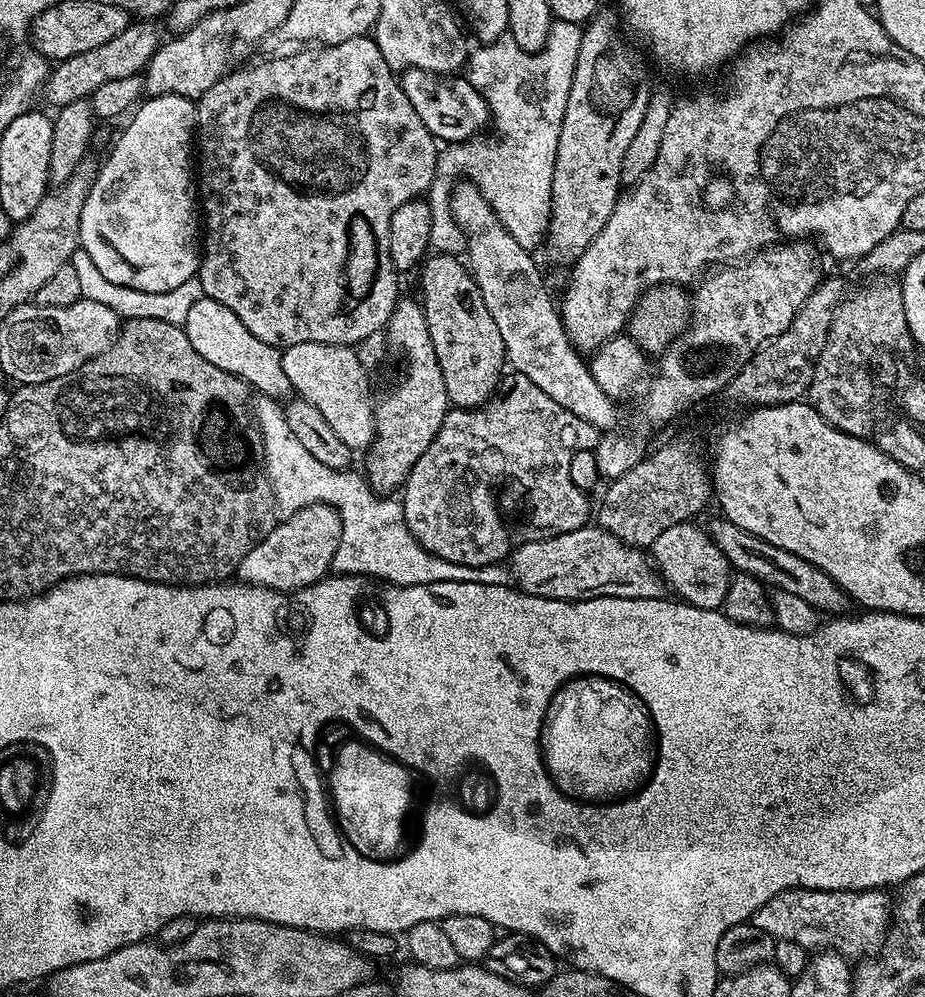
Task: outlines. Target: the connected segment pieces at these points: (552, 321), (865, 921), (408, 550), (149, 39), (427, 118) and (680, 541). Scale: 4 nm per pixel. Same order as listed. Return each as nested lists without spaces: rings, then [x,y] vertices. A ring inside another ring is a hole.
[[[460,182],[451,189],[450,207],[455,227],[464,231],[464,236],[468,239],[467,267],[471,271],[473,279],[476,280],[478,290],[485,300],[486,308],[490,310],[490,315],[494,318],[495,325],[498,326],[499,333],[502,334],[503,345],[505,346],[506,360],[515,371],[520,372],[538,390],[550,394],[558,406],[566,406],[570,414],[582,418],[582,422],[590,422],[590,426],[601,430],[612,430],[616,424],[617,401],[598,386],[592,377],[592,369],[586,363],[585,357],[572,347],[571,340],[568,339],[568,332],[564,329],[564,318],[561,309],[552,301],[544,286],[544,280],[540,277],[540,268],[536,265],[536,260],[529,249],[518,246],[514,238],[502,226],[500,219],[494,214],[494,210],[482,198],[482,194],[474,185],[467,182]]]
[[[795,888],[770,898],[766,906],[752,915],[750,923],[772,935],[775,941],[785,939],[807,950],[831,950],[841,952],[846,958],[864,958],[869,955],[868,948],[879,949],[885,943],[884,931],[888,924],[890,928],[888,895],[884,890],[843,892]]]
[[[255,395],[250,402],[250,410],[254,422],[263,440],[264,473],[270,482],[271,492],[274,494],[275,514],[279,521],[292,517],[306,506],[325,504],[333,508],[340,515],[342,522],[342,536],[338,538],[338,550],[334,550],[331,571],[337,576],[362,576],[371,578],[377,576],[380,580],[388,580],[389,585],[418,586],[419,584],[433,584],[434,582],[478,582],[482,586],[508,584],[510,572],[503,563],[487,564],[481,568],[462,566],[458,562],[446,562],[446,558],[438,558],[438,554],[430,554],[430,550],[423,548],[410,534],[406,526],[406,514],[403,503],[396,498],[385,498],[381,493],[369,487],[367,479],[359,471],[331,469],[314,458],[301,445],[301,441],[290,431],[286,423],[283,407],[279,401],[270,397]]]
[[[129,22],[126,30],[122,30],[122,34],[115,38],[110,38],[110,42],[102,42],[102,46],[94,46],[94,50],[82,50],[82,54],[74,54],[59,61],[49,71],[48,80],[42,89],[42,100],[52,104],[53,109],[58,109],[70,102],[87,100],[94,90],[98,90],[98,86],[106,82],[141,75],[162,43],[162,35],[152,24],[155,23]]]
[[[405,68],[398,79],[406,98],[410,98],[410,106],[414,106],[418,118],[422,118],[422,126],[426,126],[437,141],[463,142],[473,139],[479,128],[489,127],[488,103],[463,75]]]
[[[685,522],[670,526],[670,530],[662,530],[662,534],[658,534],[652,543],[650,559],[658,569],[661,580],[671,591],[673,588],[677,592],[673,593],[683,603],[699,608],[723,609],[734,569],[701,525],[699,528],[696,522]]]

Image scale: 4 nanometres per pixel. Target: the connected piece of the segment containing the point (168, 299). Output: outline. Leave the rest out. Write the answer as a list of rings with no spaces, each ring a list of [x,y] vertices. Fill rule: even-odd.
[[[82,250],[73,254],[70,267],[74,270],[74,274],[78,274],[78,286],[83,299],[99,302],[102,306],[110,306],[110,310],[114,310],[116,315],[124,320],[156,318],[162,322],[183,325],[190,306],[193,306],[194,302],[198,302],[202,297],[200,281],[196,278],[182,282],[182,286],[174,286],[174,290],[165,292],[147,292],[146,290],[118,286],[118,282],[110,282],[110,278],[102,278],[98,266],[94,266],[94,262],[90,262],[90,254],[86,254]]]

